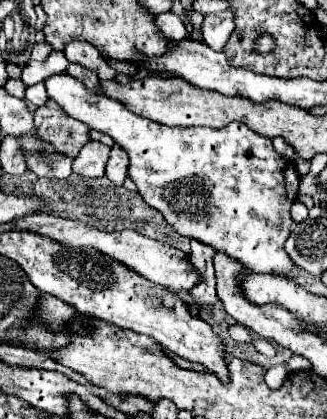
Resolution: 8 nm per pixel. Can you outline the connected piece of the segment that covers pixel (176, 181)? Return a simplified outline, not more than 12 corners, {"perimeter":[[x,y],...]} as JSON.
{"perimeter":[[45,80],[129,154],[143,200],[251,272],[283,250],[299,174],[245,124],[171,128]]}

